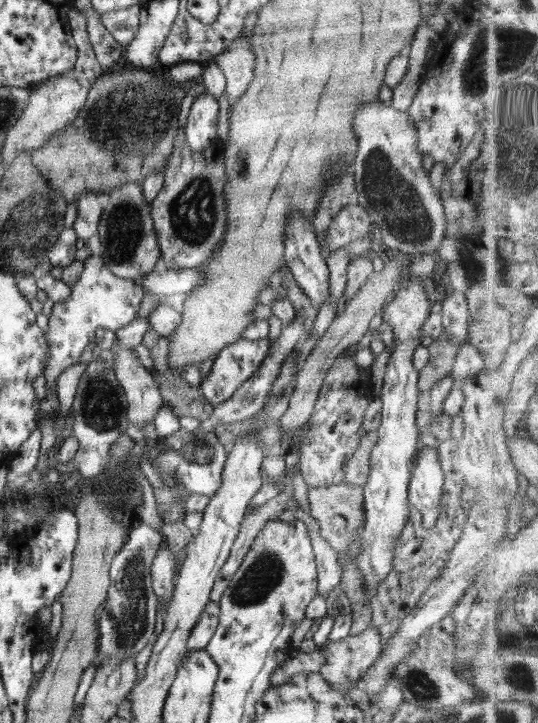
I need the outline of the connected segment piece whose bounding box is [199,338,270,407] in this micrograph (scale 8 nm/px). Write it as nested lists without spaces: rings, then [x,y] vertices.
[[[240,338],[228,344],[214,358],[210,373],[206,374],[206,377],[200,382],[199,390],[201,394],[214,407],[228,400],[236,390],[239,390],[239,387],[244,384],[246,379],[254,375],[254,371],[260,367],[264,357],[268,355],[268,349],[270,349],[270,339],[268,338],[260,340],[244,340]]]

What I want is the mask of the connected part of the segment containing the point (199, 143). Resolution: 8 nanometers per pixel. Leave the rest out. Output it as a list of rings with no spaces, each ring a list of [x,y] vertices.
[[[204,91],[197,95],[185,125],[185,137],[192,151],[204,151],[217,140],[218,99]]]

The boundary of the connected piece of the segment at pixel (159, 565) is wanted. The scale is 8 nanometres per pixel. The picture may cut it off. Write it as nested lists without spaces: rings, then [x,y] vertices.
[[[161,544],[150,565],[152,589],[157,596],[158,603],[162,603],[165,610],[167,610],[175,590],[176,578],[174,575],[177,572],[177,563],[174,559],[174,553],[170,551],[168,545]]]

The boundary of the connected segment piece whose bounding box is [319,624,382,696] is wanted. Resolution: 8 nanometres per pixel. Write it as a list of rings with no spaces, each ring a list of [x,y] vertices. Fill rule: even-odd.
[[[370,624],[363,634],[349,635],[338,642],[328,640],[320,647],[326,663],[319,673],[346,696],[355,682],[360,682],[362,671],[380,658],[382,637],[376,628]]]

